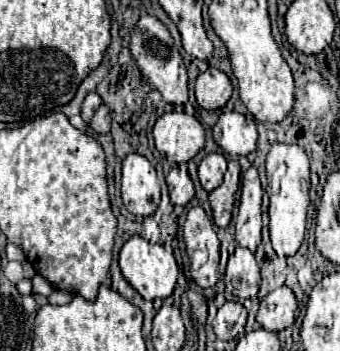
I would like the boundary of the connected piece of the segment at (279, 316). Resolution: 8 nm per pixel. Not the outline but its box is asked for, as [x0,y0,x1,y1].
[257,286,297,332]

